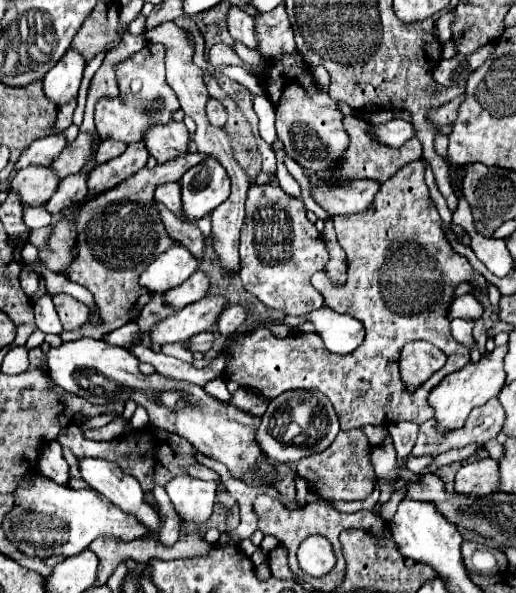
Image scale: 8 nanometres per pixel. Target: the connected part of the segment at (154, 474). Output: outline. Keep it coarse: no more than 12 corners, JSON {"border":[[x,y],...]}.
{"border":[[72,423],[56,437],[76,459],[108,459],[144,493],[188,475],[196,449],[158,427],[90,441]]}

